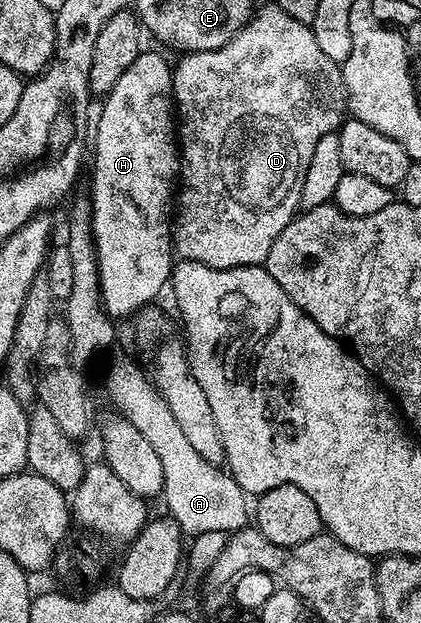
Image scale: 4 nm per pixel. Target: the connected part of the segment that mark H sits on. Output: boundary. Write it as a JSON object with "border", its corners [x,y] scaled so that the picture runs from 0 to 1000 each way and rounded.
{"border":[[[349,80],[330,82],[323,100],[314,100],[314,106],[304,106],[304,112],[295,112],[295,119],[285,119],[285,132],[276,132],[276,138],[268,144],[240,162],[242,167],[242,181],[233,186],[233,207],[221,207],[219,212],[219,238],[223,231],[223,278],[214,283],[214,308],[209,307],[209,319],[214,323],[214,368],[223,377],[223,409],[233,414],[233,461],[238,464],[238,474],[247,490],[247,499],[254,507],[264,510],[283,510],[280,507],[302,507],[302,510],[316,509],[325,502],[328,496],[349,490],[354,485],[366,485],[375,474],[385,469],[385,461],[397,461],[404,438],[409,435],[409,360],[399,352],[399,340],[394,347],[394,326],[406,326],[409,310],[418,302],[418,278],[428,270],[428,238],[418,230],[418,169],[409,159],[409,149],[413,144],[413,117],[409,114],[406,98],[394,98],[390,91],[382,90],[375,83],[347,83]]]}

